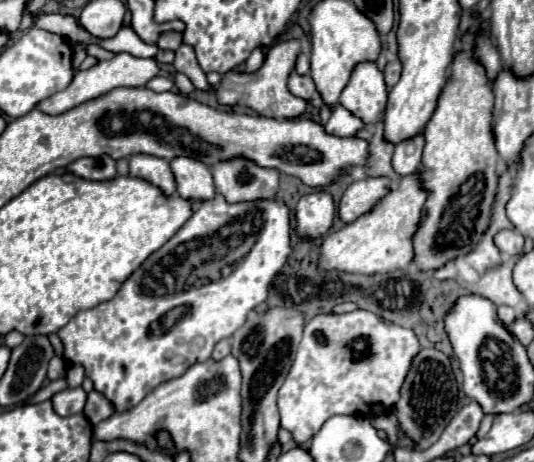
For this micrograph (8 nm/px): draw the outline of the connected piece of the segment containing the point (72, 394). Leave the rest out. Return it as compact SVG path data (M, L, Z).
M76 387L76 389L64 389L60 393L56 393L52 397L52 403L54 403L54 411L62 417L66 415L74 415L74 413L80 413L84 409L84 401L86 401L86 391L82 387Z

